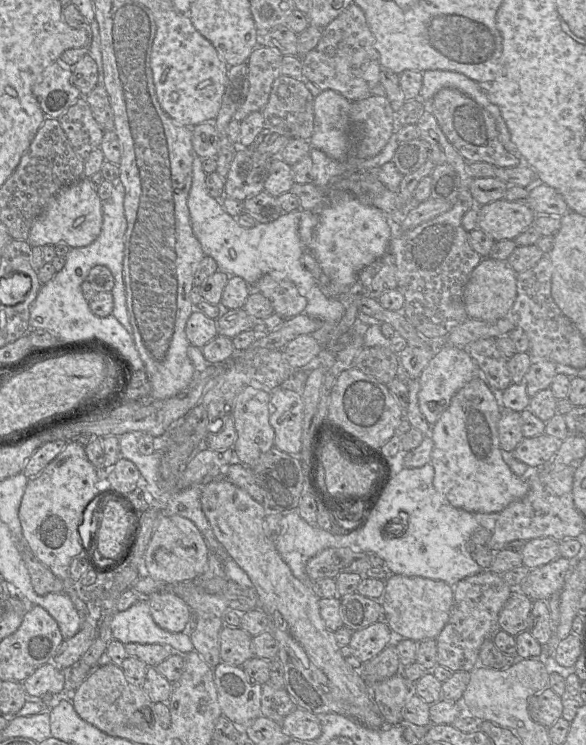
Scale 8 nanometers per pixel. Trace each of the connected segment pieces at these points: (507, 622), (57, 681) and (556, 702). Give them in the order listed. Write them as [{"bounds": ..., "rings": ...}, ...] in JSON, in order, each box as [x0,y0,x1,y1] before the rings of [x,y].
[{"bounds":[499,588,533,637],"rings":[[[513,588],[512,593],[502,608],[499,618],[499,629],[516,637],[529,627],[529,614],[533,600],[523,594],[518,588]]]},{"bounds":[22,663,65,697],"rings":[[[50,663],[37,668],[22,682],[26,694],[39,697],[46,693],[64,694],[65,671],[59,670]]]},{"bounds":[528,687,563,728],"rings":[[[546,687],[532,696],[528,703],[528,712],[533,721],[550,728],[563,711],[563,697],[556,694],[550,687]]]}]

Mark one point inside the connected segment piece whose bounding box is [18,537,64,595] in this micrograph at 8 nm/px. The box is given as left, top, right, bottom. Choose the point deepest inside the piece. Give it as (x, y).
(43, 580)

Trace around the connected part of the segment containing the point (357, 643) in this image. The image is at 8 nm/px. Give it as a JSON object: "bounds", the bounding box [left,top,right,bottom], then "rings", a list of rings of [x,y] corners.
{"bounds":[349,620,395,664],"rings":[[[385,620],[354,631],[349,646],[352,654],[363,664],[377,656],[395,637]]]}

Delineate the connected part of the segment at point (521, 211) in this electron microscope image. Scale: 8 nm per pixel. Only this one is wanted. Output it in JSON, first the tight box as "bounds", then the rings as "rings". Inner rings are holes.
{"bounds":[477,200,536,242],"rings":[[[495,200],[478,207],[477,228],[495,242],[514,240],[535,220],[536,214],[525,202]]]}

